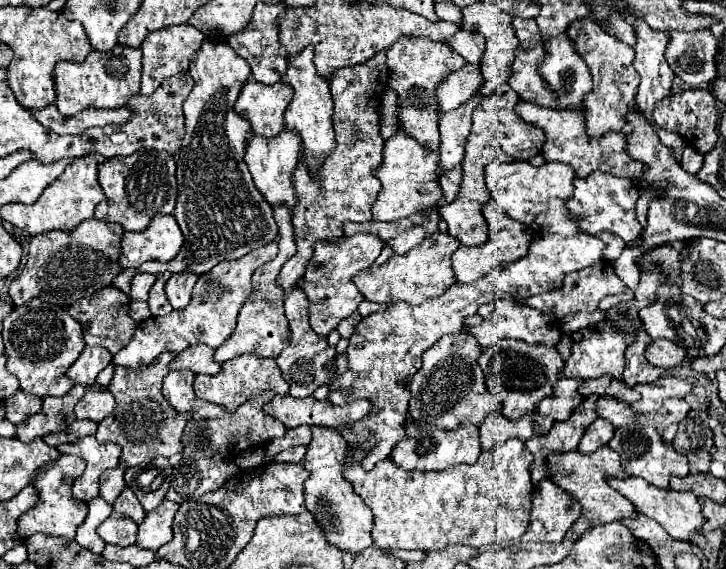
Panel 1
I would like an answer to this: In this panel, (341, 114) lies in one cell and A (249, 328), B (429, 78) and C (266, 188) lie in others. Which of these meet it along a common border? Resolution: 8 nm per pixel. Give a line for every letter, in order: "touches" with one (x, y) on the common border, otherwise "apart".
A: touches (290, 257)
B: touches (387, 69)
C: touches (293, 185)

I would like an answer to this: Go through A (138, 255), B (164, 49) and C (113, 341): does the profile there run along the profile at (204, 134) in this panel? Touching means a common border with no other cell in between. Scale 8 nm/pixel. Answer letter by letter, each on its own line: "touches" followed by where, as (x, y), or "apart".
A: touches (172, 257)
B: touches (194, 53)
C: touches (121, 290)

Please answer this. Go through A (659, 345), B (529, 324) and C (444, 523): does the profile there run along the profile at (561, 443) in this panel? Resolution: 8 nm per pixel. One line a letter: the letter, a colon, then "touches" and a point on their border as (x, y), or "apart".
A: apart
B: apart
C: touches (530, 465)

